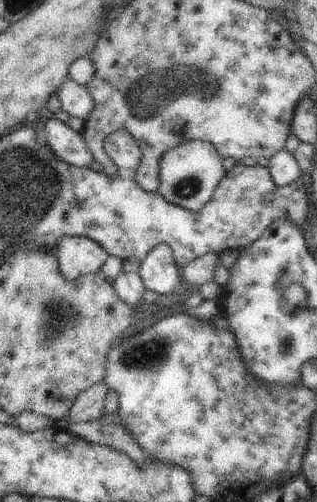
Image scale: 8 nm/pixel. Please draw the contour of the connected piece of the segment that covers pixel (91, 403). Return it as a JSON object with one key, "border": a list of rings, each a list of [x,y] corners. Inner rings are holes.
{"border":[[[101,381],[83,390],[73,400],[69,411],[66,413],[67,426],[59,426],[57,429],[70,431],[69,427],[75,423],[83,421],[95,421],[103,416],[103,407],[105,407],[105,397],[107,397],[108,387]]]}

